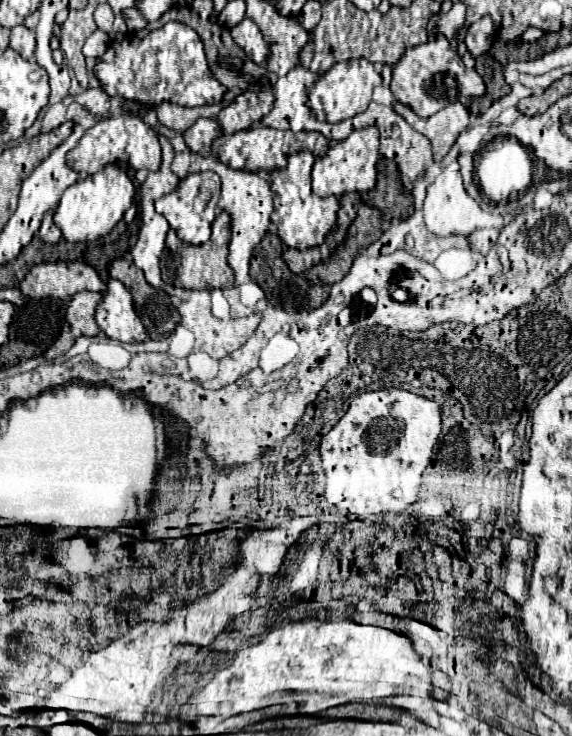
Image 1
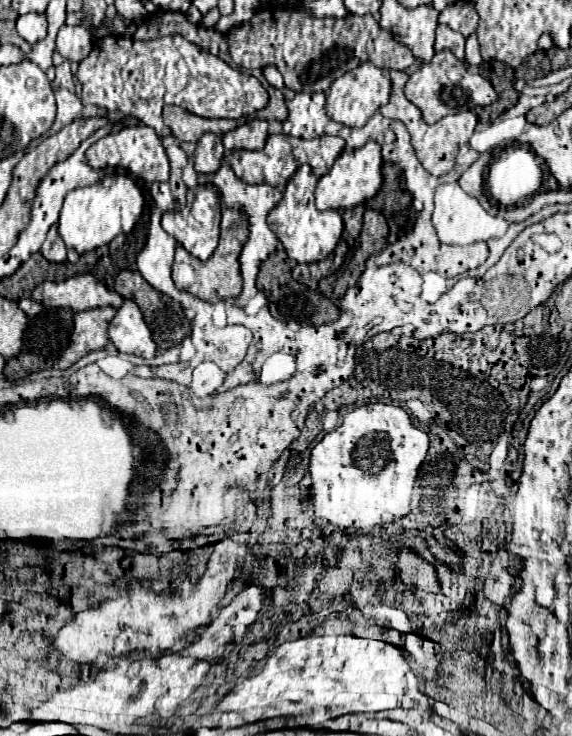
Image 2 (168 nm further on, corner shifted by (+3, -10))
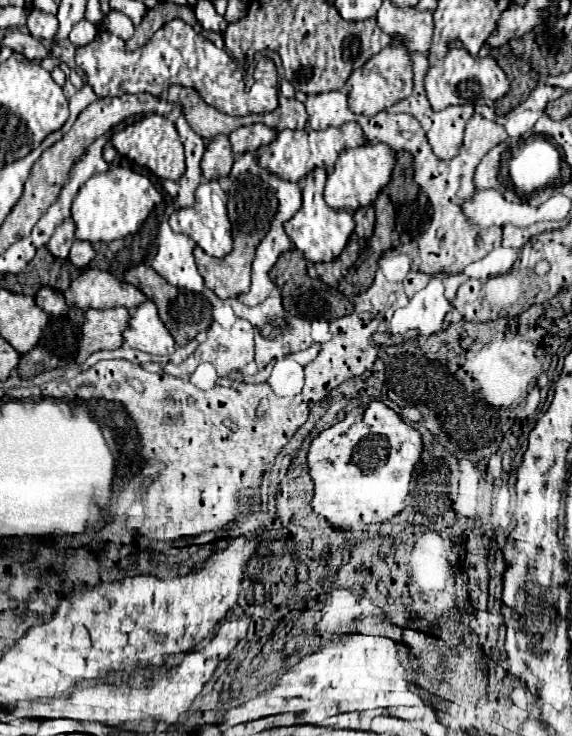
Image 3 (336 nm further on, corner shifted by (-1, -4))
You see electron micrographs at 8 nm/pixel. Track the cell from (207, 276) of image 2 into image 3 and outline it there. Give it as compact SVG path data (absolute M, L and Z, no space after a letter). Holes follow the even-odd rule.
M245 173L245 175L239 175L231 183L227 209L229 209L229 221L233 223L233 251L223 259L213 259L213 257L203 255L203 249L199 247L193 249L195 263L205 281L205 287L209 287L219 299L229 299L229 297L249 291L251 261L255 255L255 247L269 231L269 223L273 221L273 215L277 211L277 199L273 195L273 189L265 181L261 181L261 177Z

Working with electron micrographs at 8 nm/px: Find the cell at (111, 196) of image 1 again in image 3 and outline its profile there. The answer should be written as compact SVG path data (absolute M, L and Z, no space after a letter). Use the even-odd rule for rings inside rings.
M111 167L105 173L91 177L75 195L71 205L71 217L75 221L75 237L89 243L111 243L139 231L155 203L161 201L153 183L125 167Z

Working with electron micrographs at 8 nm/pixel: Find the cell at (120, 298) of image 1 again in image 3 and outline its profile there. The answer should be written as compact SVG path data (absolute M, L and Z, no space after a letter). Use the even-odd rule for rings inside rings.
M145 301L135 307L129 325L123 331L123 339L129 347L151 355L169 355L175 349L175 341L161 323L153 301Z

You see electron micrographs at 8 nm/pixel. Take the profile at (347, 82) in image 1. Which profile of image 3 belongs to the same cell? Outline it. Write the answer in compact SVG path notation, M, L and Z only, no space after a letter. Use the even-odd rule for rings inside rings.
M395 37L393 47L385 47L381 53L373 55L361 69L355 69L351 73L351 77L347 79L347 103L349 109L355 115L367 115L373 117L379 111L389 109L391 105L399 103L401 99L411 95L413 89L413 73L411 73L411 59L409 59L409 51L405 49L405 45Z

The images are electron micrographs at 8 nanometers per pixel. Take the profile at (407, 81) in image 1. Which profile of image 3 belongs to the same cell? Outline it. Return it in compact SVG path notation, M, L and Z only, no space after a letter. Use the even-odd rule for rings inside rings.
M451 49L443 61L437 61L429 67L425 75L425 93L435 111L441 111L451 105L475 103L475 101L495 101L509 91L509 81L501 67L491 59L479 59L469 55L465 49Z

